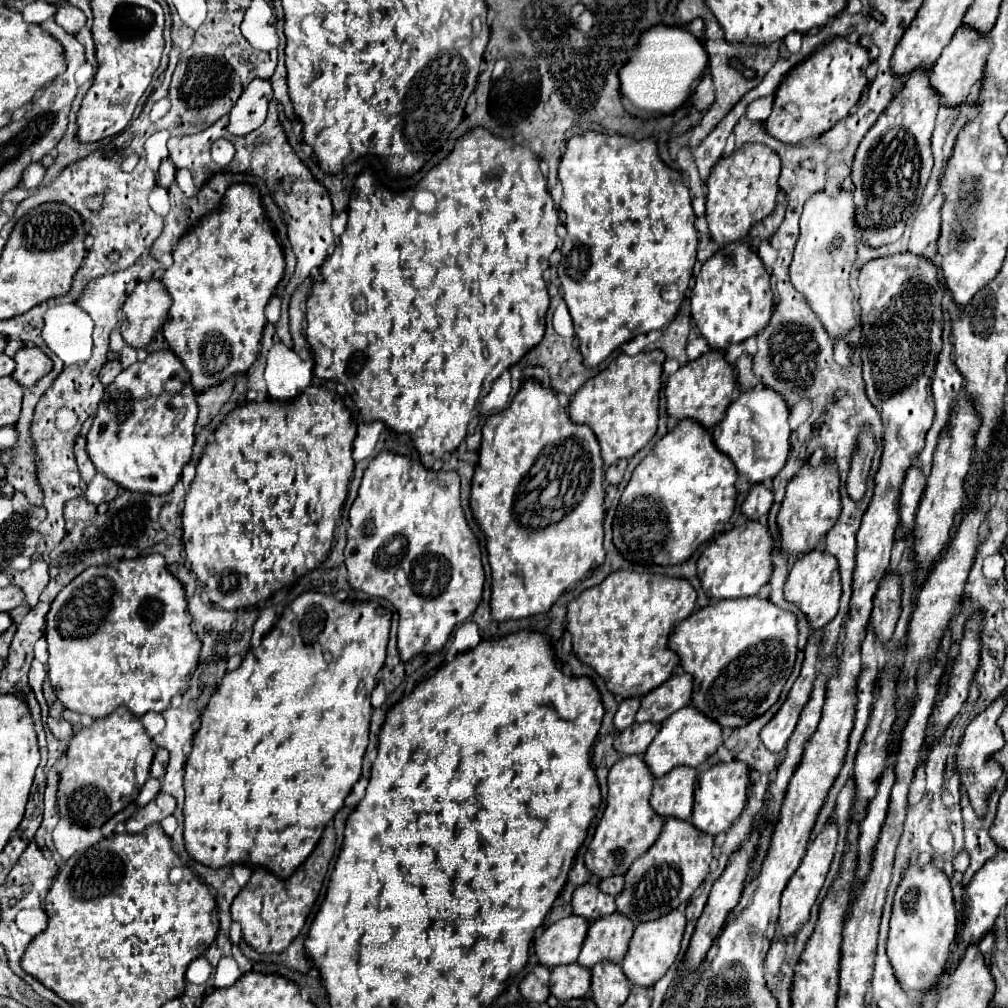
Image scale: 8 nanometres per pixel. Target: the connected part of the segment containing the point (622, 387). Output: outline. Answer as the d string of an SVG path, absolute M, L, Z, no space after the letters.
M660 350L640 352L636 356L620 354L572 396L570 418L578 424L588 424L596 432L606 466L616 464L620 458L632 458L656 434L664 360L666 356Z

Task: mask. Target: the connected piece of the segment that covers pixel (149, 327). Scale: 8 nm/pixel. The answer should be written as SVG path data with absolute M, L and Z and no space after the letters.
M150 278L138 282L122 306L122 336L132 348L146 348L154 334L164 326L170 308L170 294L162 280Z

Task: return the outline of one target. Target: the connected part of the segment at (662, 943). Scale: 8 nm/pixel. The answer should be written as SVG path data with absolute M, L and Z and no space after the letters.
M682 910L668 912L666 916L660 916L658 920L652 920L652 922L638 924L630 940L628 954L622 962L622 970L628 976L628 980L632 984L640 984L646 988L654 986L666 974L666 970L674 964L680 950L680 940L684 936L684 928L686 928L686 916Z

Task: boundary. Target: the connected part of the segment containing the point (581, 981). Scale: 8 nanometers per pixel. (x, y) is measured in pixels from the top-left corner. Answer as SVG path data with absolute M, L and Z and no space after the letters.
M578 962L554 966L550 976L550 994L558 1000L582 998L590 990L590 976L590 968L584 968Z

